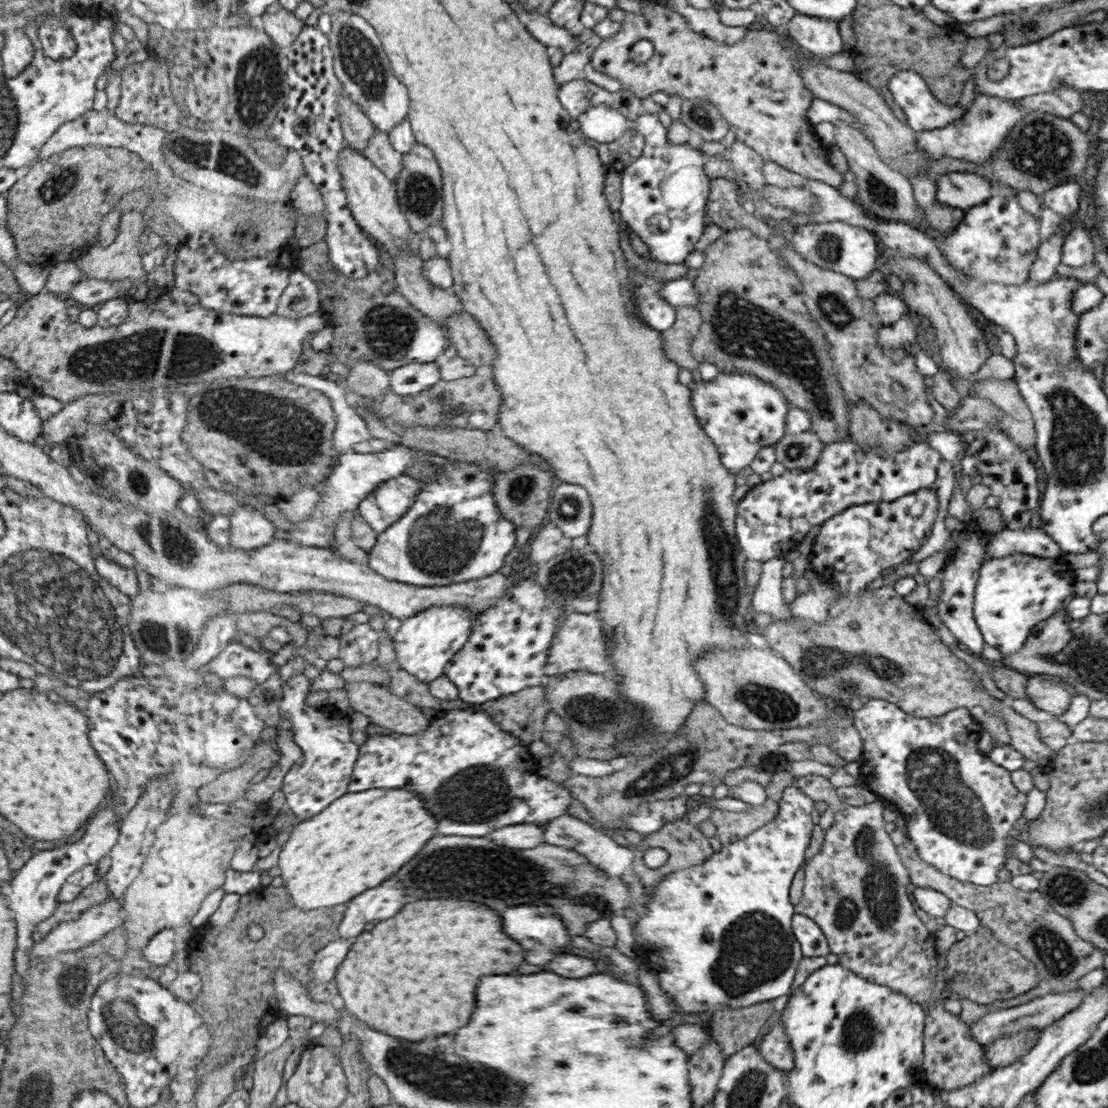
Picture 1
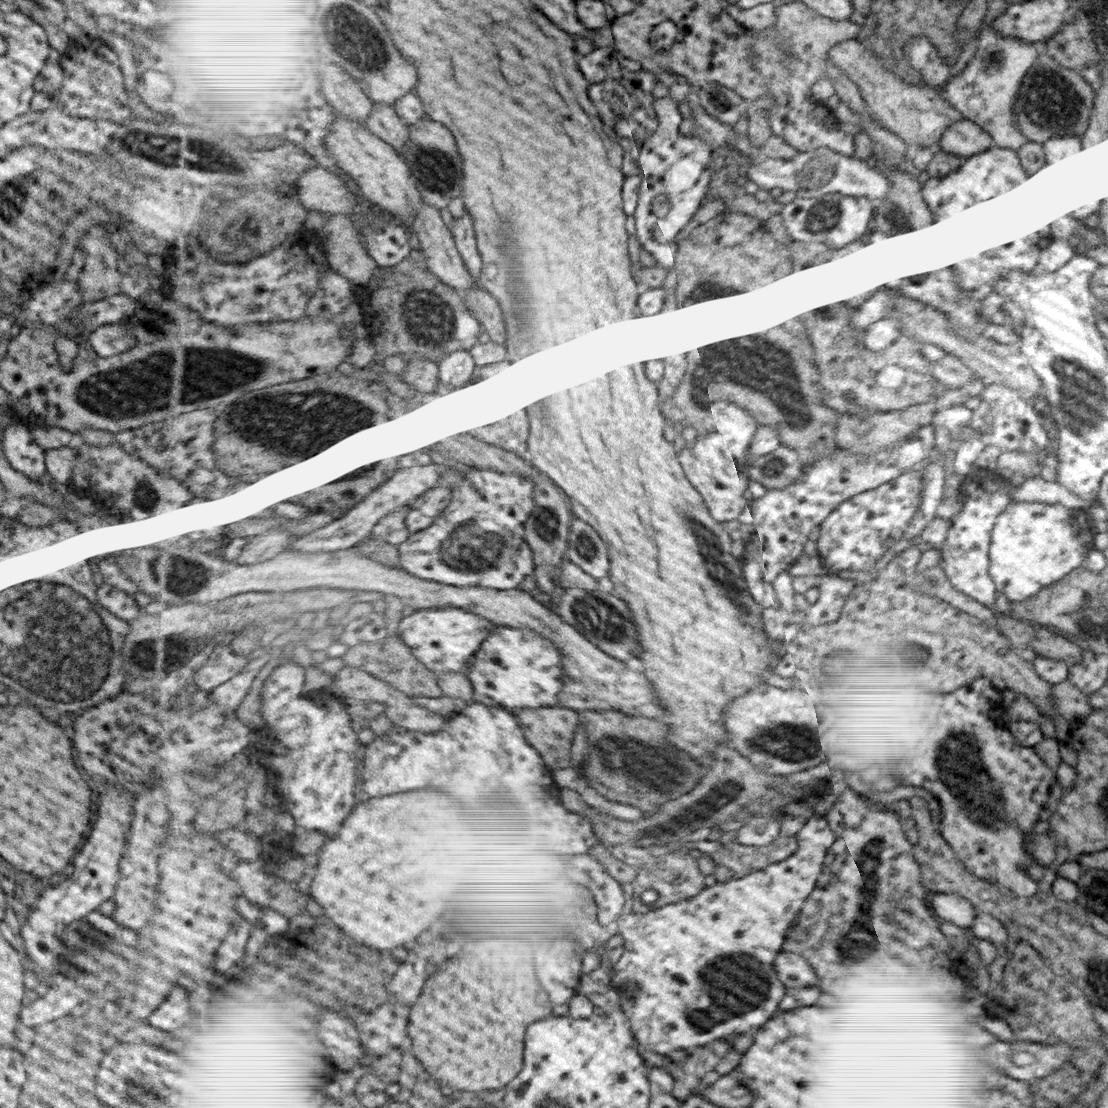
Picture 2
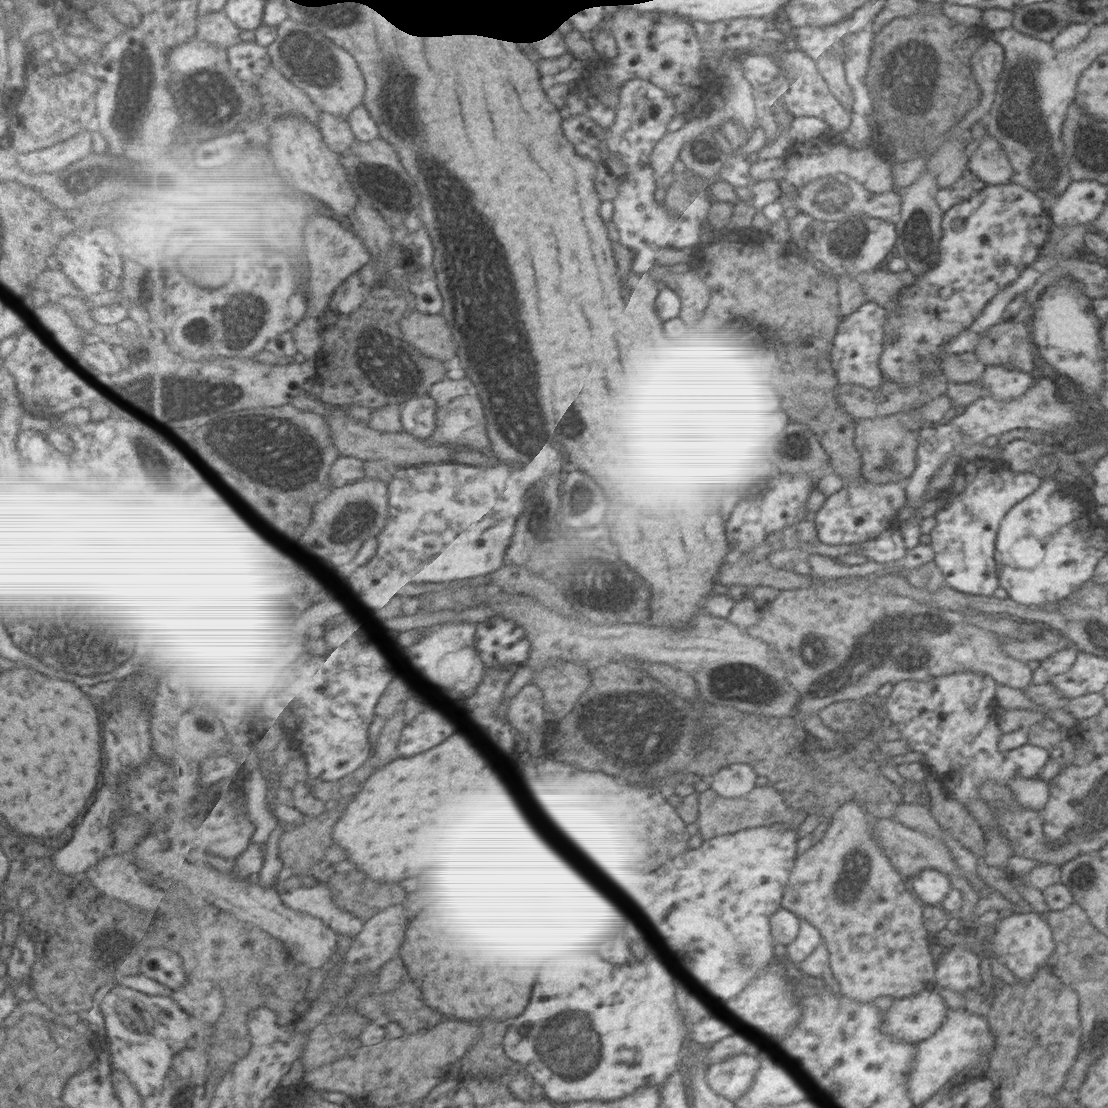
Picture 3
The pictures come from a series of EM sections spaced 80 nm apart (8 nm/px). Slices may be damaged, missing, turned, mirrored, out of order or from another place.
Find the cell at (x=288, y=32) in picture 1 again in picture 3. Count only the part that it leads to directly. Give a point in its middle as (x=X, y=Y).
(x=218, y=27)

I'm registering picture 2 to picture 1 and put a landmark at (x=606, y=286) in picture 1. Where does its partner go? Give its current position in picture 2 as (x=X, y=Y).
(x=607, y=289)

